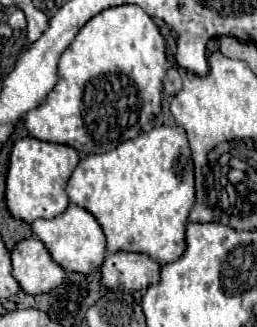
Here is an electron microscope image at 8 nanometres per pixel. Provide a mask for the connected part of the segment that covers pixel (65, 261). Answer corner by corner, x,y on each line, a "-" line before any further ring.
69,204
63,214
55,218
47,218
47,220
39,218
31,224
31,228
35,236
47,246
51,258
65,270
89,274
101,268
103,258
105,258
105,234
89,210
77,204

